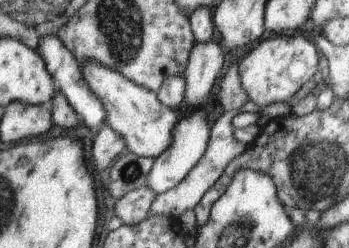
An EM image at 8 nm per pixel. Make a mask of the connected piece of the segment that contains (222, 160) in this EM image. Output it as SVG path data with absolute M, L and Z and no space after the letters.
M250 98L248 102L240 108L240 110L230 110L222 114L216 122L209 129L209 138L204 154L200 157L200 160L192 167L192 170L180 181L178 186L162 192L157 195L154 202L151 204L150 214L154 216L168 216L178 220L179 217L188 210L193 210L198 206L202 197L224 174L228 164L235 158L242 156L249 145L244 144L237 139L234 139L234 126L232 126L232 118L240 114L240 112L259 112L261 108L258 108Z

